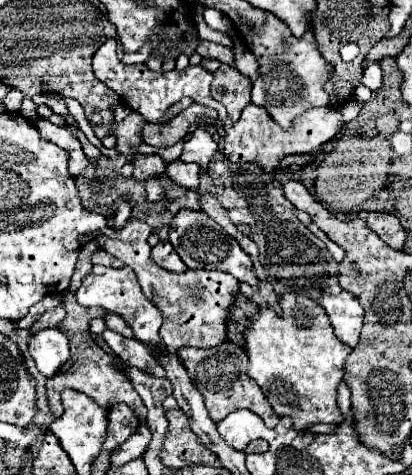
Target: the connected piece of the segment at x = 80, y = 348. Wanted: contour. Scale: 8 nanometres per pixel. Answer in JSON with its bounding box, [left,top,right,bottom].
[46,296,146,422]

